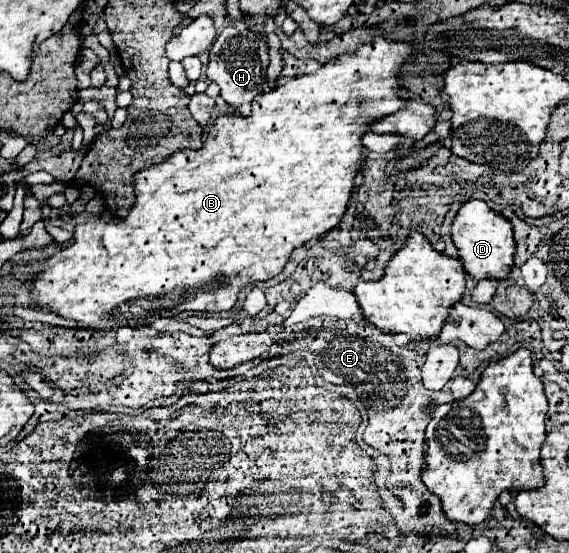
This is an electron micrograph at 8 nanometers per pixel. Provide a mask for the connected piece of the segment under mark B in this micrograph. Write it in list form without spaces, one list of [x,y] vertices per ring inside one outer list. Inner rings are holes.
[[[373,36],[371,42],[359,46],[355,52],[345,52],[345,54],[329,60],[315,74],[293,78],[293,80],[281,84],[279,88],[275,88],[273,92],[265,92],[265,94],[257,96],[249,118],[243,118],[237,114],[219,116],[215,126],[211,126],[201,150],[191,150],[191,152],[181,150],[181,152],[173,154],[171,158],[167,158],[163,164],[151,166],[151,168],[135,174],[135,194],[137,194],[135,200],[137,202],[125,220],[103,222],[103,218],[97,216],[95,220],[79,224],[73,234],[75,242],[71,246],[63,248],[61,252],[57,252],[55,256],[47,258],[45,270],[33,278],[31,298],[39,300],[41,306],[51,308],[55,314],[59,314],[67,320],[79,322],[83,326],[91,326],[93,330],[101,330],[101,332],[113,330],[119,326],[133,326],[133,328],[139,324],[149,326],[159,316],[173,318],[175,314],[181,314],[181,312],[227,312],[227,310],[231,310],[237,304],[237,296],[243,286],[249,286],[249,284],[255,284],[261,280],[271,280],[273,276],[277,276],[285,268],[285,264],[289,262],[295,248],[309,242],[311,238],[323,236],[325,232],[333,230],[341,222],[341,218],[347,210],[349,198],[357,186],[355,178],[361,168],[359,162],[365,160],[361,138],[363,138],[363,134],[369,132],[369,126],[373,122],[381,120],[381,116],[389,116],[389,114],[395,114],[405,108],[405,100],[407,100],[403,96],[405,86],[399,78],[401,78],[401,66],[411,64],[413,60],[415,60],[415,56],[413,56],[413,48],[409,42],[397,42],[397,40],[389,40],[385,36]]]

